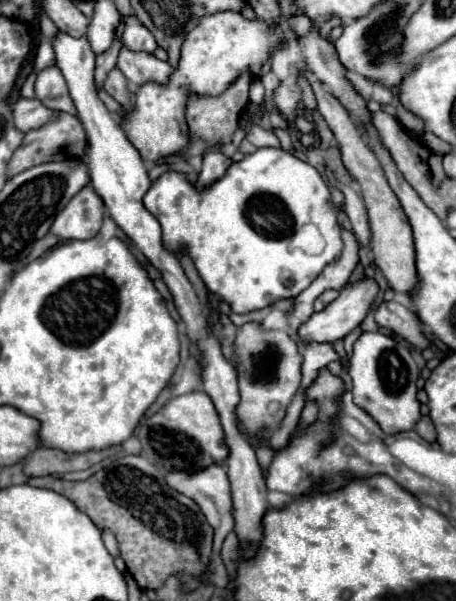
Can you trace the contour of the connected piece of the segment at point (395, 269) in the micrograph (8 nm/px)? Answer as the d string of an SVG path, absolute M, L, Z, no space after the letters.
M319 81L311 83L315 97L317 97L317 109L323 115L323 119L327 121L329 129L335 135L343 165L347 167L349 175L359 183L361 187L361 195L367 207L367 215L369 215L369 227L371 227L371 251L373 251L373 261L375 265L381 269L381 273L385 275L387 283L391 285L393 291L403 291L403 293L411 293L417 287L417 271L415 271L415 249L413 249L413 237L411 237L411 225L401 209L399 199L395 197L393 189L387 183L387 177L383 173L383 167L379 163L379 159L375 157L375 153L371 151L371 147L363 141L361 133L357 131L357 125L353 121L353 117L349 115L349 111L339 103L337 97L333 97L329 91L325 91L321 87Z

